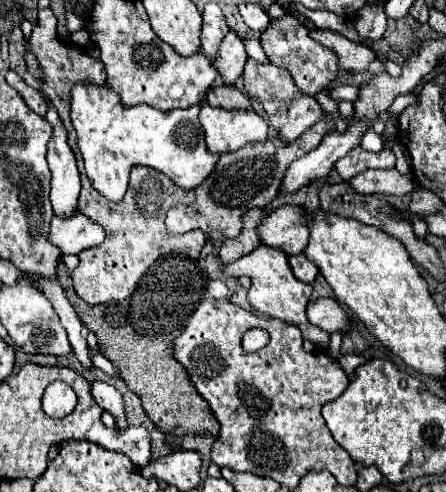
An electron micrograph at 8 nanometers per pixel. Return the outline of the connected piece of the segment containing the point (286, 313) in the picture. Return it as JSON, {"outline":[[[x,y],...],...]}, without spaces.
{"outline":[[[259,246],[257,250],[253,250],[251,254],[245,254],[237,262],[227,264],[223,268],[223,272],[229,276],[251,276],[253,284],[249,288],[249,302],[257,312],[263,312],[265,316],[279,318],[287,324],[297,326],[301,330],[303,338],[311,340],[315,344],[315,348],[329,346],[329,336],[323,330],[317,330],[317,326],[313,326],[305,316],[305,308],[311,298],[311,284],[305,284],[293,276],[293,272],[289,270],[289,264],[287,264],[287,254],[283,250],[271,248],[271,246]]]}

